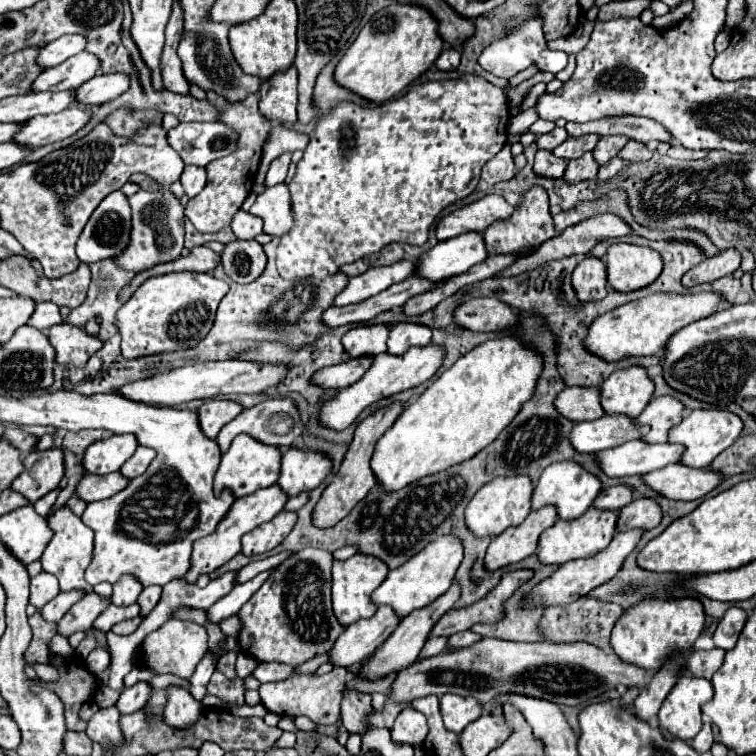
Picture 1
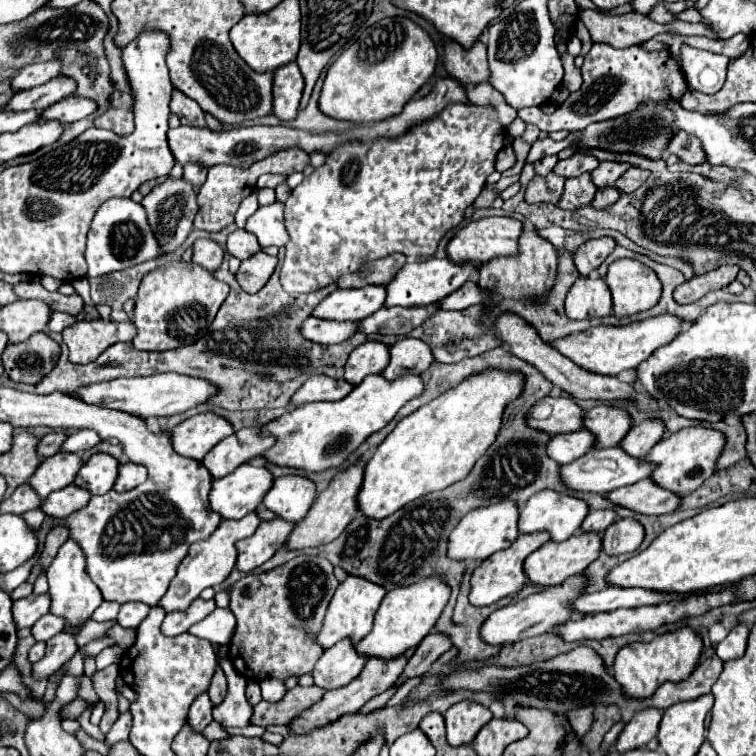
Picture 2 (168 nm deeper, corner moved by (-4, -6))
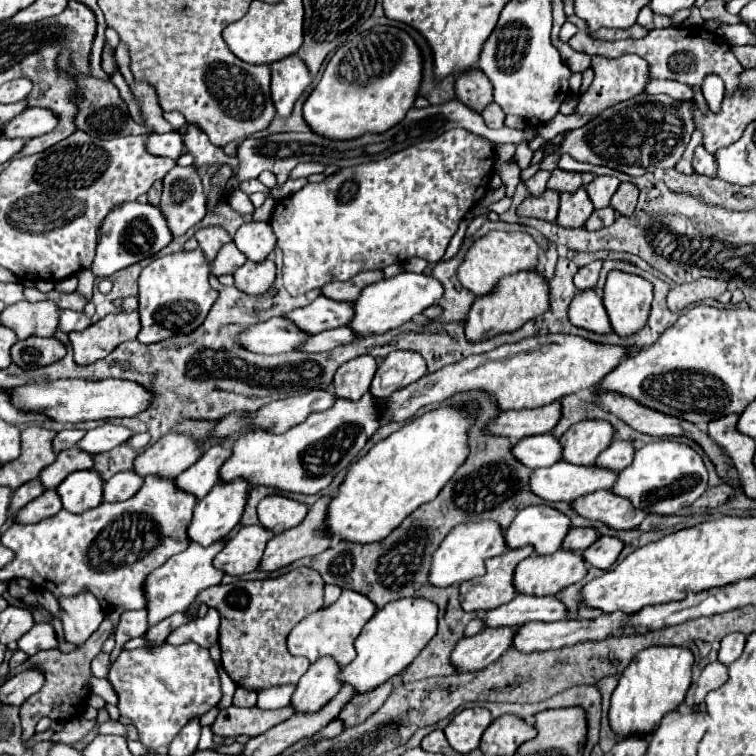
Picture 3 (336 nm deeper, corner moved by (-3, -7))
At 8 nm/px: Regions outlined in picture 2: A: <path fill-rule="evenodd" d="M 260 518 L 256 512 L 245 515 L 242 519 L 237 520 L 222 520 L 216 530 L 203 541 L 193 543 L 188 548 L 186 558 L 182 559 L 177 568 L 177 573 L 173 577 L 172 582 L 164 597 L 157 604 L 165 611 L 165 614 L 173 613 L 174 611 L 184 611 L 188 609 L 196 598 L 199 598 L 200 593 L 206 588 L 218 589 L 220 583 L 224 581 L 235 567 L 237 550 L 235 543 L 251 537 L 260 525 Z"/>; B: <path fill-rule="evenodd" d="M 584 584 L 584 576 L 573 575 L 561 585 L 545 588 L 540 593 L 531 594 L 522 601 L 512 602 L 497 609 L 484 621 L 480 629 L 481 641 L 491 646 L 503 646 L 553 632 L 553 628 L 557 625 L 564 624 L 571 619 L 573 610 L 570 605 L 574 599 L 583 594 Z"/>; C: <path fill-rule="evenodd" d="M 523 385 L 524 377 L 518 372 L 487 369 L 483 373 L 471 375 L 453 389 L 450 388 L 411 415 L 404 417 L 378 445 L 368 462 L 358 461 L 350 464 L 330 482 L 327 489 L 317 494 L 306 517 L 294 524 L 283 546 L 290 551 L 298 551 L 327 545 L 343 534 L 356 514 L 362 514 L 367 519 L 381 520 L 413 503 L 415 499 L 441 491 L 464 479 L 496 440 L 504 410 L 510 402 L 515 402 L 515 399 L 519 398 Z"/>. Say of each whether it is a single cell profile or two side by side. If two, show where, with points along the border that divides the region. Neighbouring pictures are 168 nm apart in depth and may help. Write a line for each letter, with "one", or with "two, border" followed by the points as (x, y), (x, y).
A: one
B: one
C: two, border (364, 463), (362, 481), (355, 496), (359, 513)

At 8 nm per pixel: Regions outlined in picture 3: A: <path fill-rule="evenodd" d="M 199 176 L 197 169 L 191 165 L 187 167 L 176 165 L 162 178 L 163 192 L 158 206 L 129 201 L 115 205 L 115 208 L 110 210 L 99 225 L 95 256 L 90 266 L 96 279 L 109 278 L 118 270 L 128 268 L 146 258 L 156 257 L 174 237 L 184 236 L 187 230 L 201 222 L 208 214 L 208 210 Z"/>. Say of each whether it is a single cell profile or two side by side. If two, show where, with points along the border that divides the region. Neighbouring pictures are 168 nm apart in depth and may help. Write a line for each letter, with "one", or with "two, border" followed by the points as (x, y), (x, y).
A: two, border (158, 206), (166, 226), (173, 237)

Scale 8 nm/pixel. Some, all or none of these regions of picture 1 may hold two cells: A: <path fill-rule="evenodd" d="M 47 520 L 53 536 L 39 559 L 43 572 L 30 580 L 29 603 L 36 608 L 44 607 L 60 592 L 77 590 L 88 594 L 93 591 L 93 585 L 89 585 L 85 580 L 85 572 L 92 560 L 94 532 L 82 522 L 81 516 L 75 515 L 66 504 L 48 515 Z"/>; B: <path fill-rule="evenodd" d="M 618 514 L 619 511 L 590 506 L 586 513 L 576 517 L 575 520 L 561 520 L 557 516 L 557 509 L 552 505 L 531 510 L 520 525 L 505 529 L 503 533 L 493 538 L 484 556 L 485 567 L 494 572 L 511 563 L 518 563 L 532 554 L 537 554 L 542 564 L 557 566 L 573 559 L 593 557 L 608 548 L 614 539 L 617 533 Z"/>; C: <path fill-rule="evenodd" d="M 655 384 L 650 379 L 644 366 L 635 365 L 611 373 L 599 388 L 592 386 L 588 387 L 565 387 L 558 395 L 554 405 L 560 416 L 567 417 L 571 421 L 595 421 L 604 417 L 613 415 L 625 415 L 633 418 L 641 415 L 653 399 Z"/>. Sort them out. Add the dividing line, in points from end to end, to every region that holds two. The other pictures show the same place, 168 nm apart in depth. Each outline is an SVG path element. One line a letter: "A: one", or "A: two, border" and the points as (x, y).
A: two, border (43, 572), (50, 572), (56, 578), (61, 591)
B: two, border (559, 518), (539, 536), (536, 548), (537, 553)
C: two, border (599, 388), (600, 406), (606, 413)

